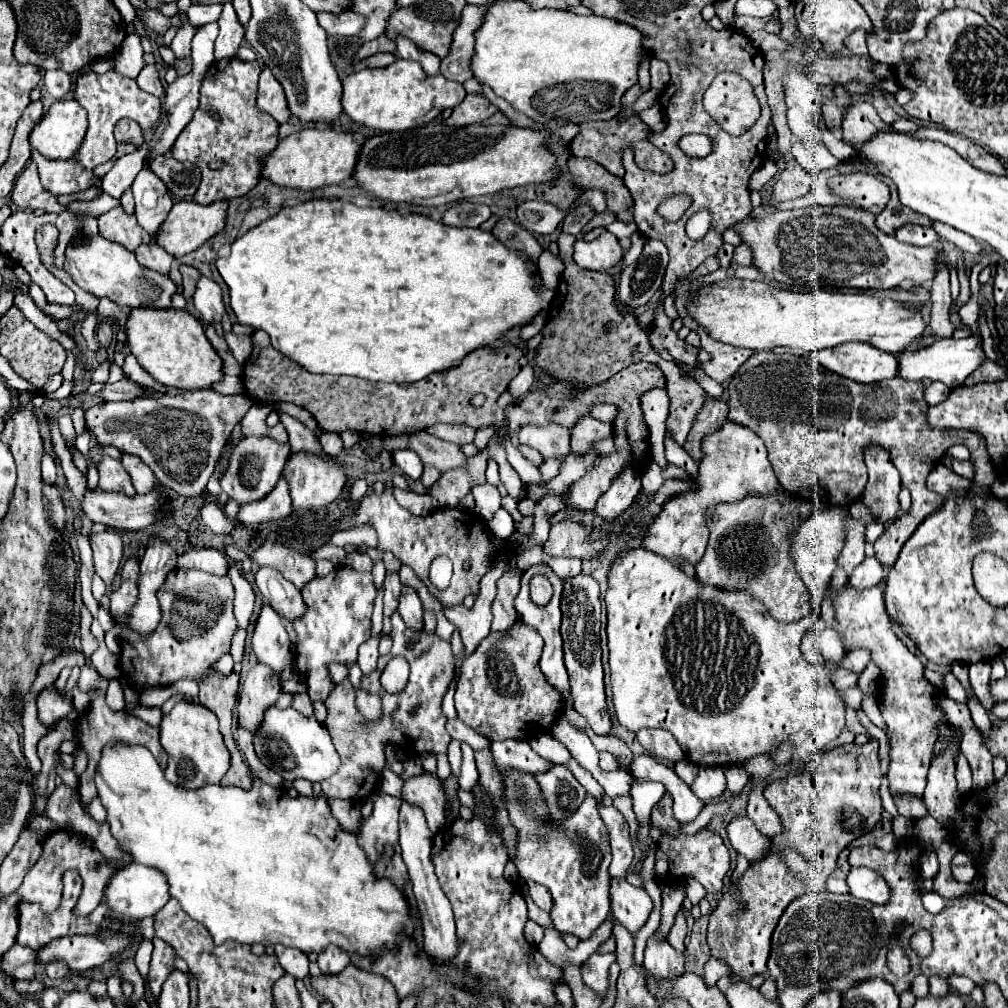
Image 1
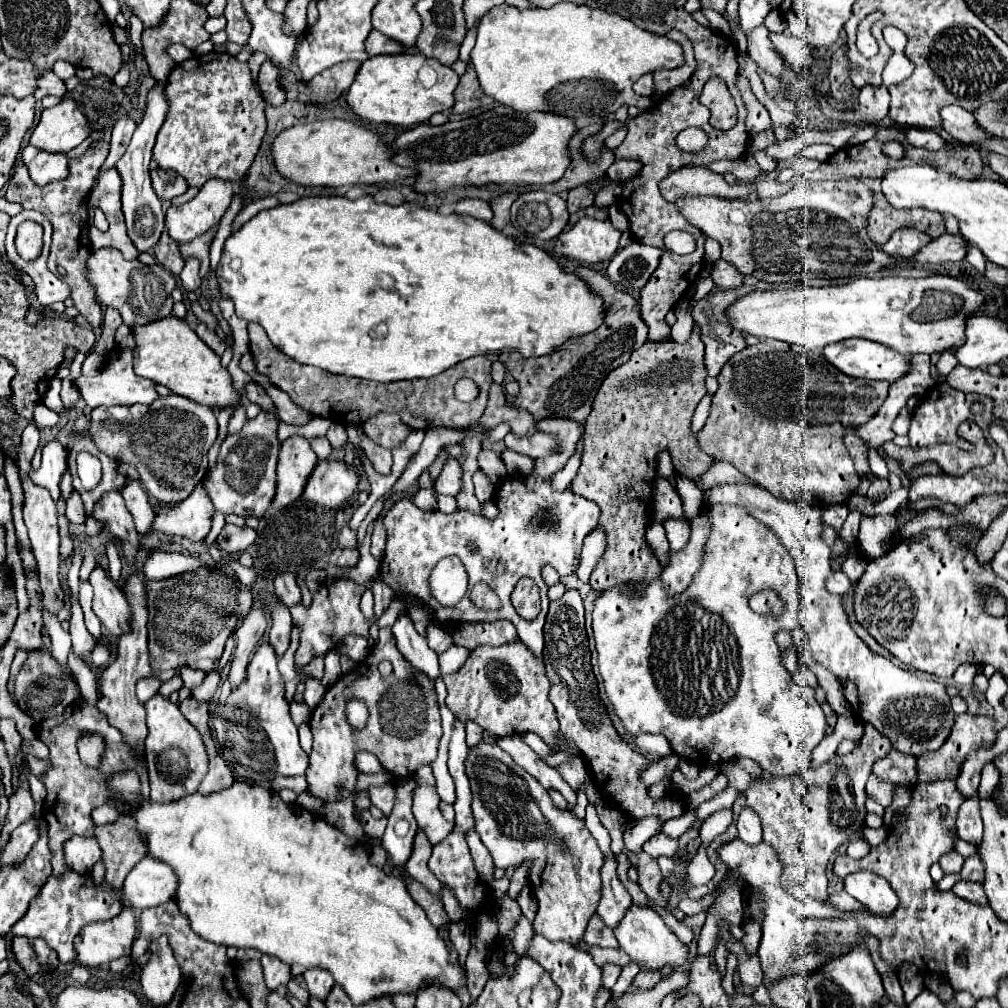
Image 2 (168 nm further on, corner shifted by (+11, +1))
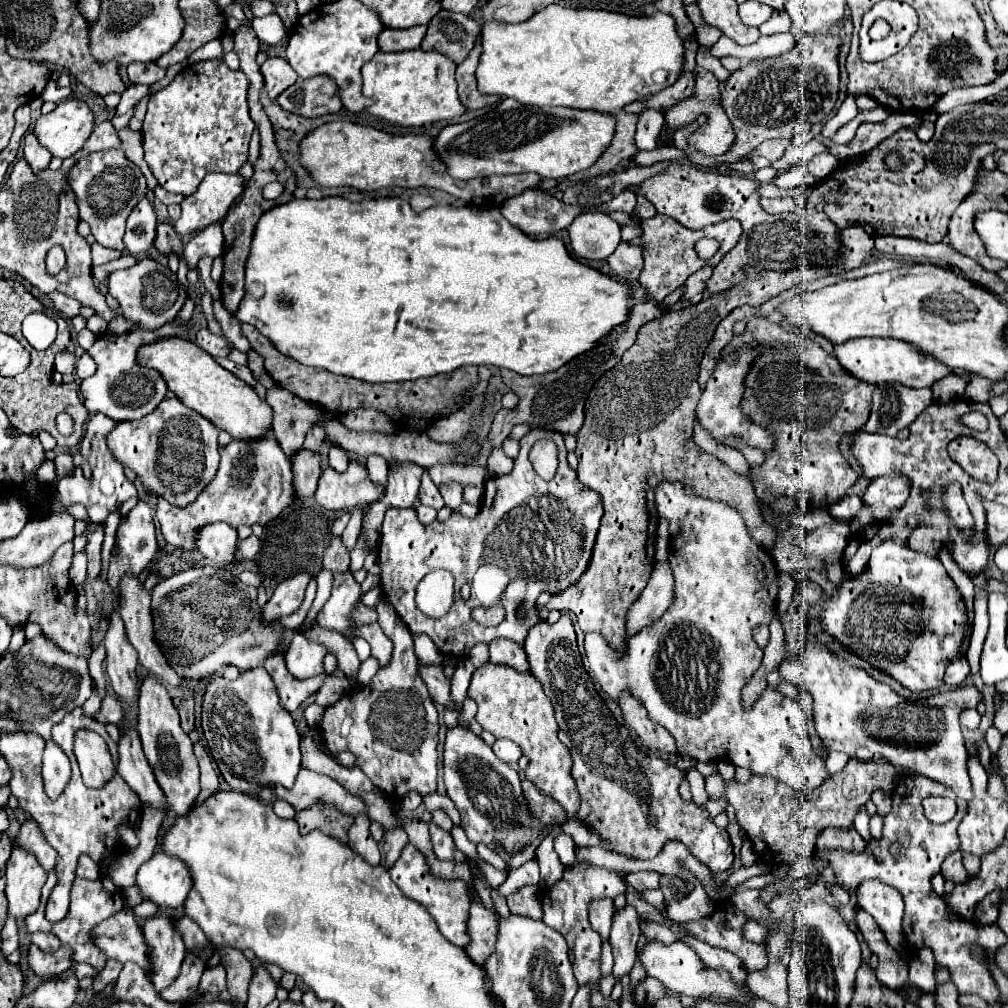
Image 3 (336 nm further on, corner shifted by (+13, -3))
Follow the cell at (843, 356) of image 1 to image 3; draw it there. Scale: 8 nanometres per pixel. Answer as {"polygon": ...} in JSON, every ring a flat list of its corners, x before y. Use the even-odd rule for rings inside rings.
{"polygon":[[897,338,847,340,847,342,835,346,835,356,839,358,839,362,843,362,843,368,849,374,855,374,855,378,859,378,863,382,871,382,871,384,899,382,899,384,911,386,911,388,925,388,925,386,933,386,937,380,953,374,953,370,949,366,945,366,931,354,923,354,913,344,897,340]]}

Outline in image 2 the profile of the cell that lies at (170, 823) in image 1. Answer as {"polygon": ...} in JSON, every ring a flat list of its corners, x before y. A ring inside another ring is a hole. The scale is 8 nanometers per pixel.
{"polygon":[[125,770,125,772,115,772,111,778,107,778,107,792,109,792,109,804,115,806,117,802,121,802,123,806,127,806,125,814,131,816,137,822,137,830,145,836,147,842,147,854,159,862,169,864,179,880,177,886,177,894,175,894,175,902,181,910,181,914,185,914,191,920,191,928,205,940,215,942,215,944,225,944,225,946,235,946,235,948,257,948,263,954,273,954,277,958,281,958,287,964,301,964,305,968,325,968,333,974,335,982,341,984,345,988,345,992,349,994,349,998,353,1000,353,1004,361,1004,367,1002,369,998,377,998,381,994,391,996,393,992,417,992,419,984,423,982,433,982,433,984,443,984,449,990,457,990,457,986,461,982,465,982,465,974,461,974,459,966,451,966,449,962,449,952,445,942,439,938,437,928,431,926,425,910,411,898,409,892,405,892,405,882,401,880,401,876,387,876,381,868,373,866,369,862,369,850,365,850,365,846,359,840,349,838,347,834,343,834,341,830,337,830,335,826,327,824,327,820,323,816,317,816,305,808,299,808,297,804,287,804,281,802,279,794,273,790,263,790,257,784,249,784,245,780,235,780,235,784,231,788,213,792,209,796,203,796,199,792,189,794,187,798,179,798,167,804,157,804,153,800,145,800,141,796,141,780,139,774,135,770]]}

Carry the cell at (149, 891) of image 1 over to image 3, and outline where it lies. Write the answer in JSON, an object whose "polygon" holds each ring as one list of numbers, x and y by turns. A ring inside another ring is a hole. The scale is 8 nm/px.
{"polygon":[[159,852,139,868,137,886,157,906,179,908,193,888,193,878,183,860]]}

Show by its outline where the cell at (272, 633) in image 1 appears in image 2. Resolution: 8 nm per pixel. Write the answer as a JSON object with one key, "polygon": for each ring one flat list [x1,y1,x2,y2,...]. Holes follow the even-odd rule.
{"polygon":[[261,642,249,660,247,682,235,688,225,706,215,706,215,722,211,724,213,734,219,740,223,758,233,768,235,776,241,776,253,784,269,782,281,772,281,776,307,774,309,756,299,744,297,726,289,716,289,702,285,700,285,684,277,670,277,654,269,642],[225,722,241,728,225,728]]}

